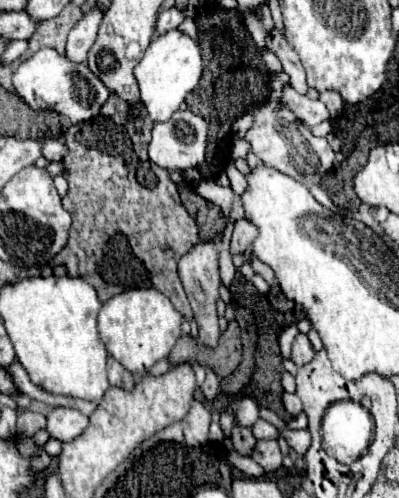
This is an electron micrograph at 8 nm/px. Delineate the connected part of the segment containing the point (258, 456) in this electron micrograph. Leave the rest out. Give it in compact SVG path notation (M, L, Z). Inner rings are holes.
M258 440L256 448L252 450L252 458L266 470L274 472L282 466L282 454L276 440Z

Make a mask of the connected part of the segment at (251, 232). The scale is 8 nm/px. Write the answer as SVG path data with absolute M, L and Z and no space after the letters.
M246 218L236 220L234 234L232 234L232 244L230 244L230 252L232 254L246 252L246 248L252 246L252 242L254 242L256 236L258 236L258 228L250 220L246 220Z

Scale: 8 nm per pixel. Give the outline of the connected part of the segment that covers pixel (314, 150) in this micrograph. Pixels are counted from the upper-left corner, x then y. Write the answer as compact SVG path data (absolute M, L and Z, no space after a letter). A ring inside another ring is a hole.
M264 104L254 110L256 122L248 130L246 140L252 146L252 152L270 168L280 170L286 176L292 176L294 180L302 182L310 190L320 190L320 176L324 176L334 162L334 150L326 142L326 138L316 138L288 108L282 104Z

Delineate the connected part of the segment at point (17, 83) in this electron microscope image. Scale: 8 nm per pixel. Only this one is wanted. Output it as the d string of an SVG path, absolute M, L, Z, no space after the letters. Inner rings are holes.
M40 48L32 58L22 62L12 76L16 94L36 112L56 112L70 120L70 124L92 120L108 100L110 92L86 64L76 64L54 48Z

